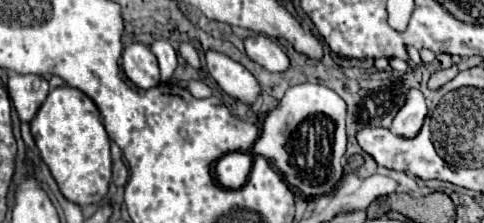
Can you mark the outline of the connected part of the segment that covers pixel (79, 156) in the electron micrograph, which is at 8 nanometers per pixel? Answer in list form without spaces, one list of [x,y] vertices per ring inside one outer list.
[[[71,86],[49,90],[37,116],[31,120],[31,134],[43,162],[49,166],[61,194],[69,202],[87,206],[105,200],[111,182],[109,136],[89,96]]]

